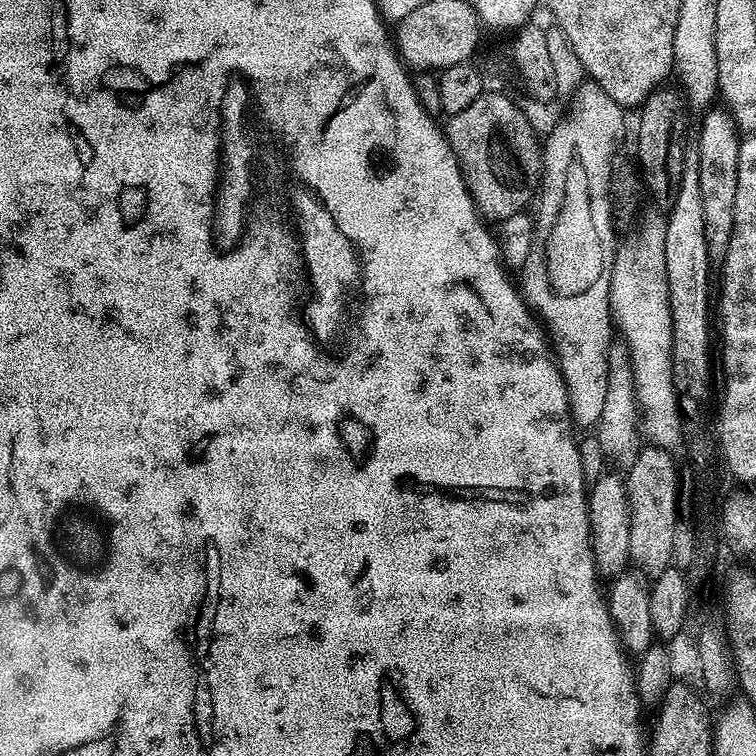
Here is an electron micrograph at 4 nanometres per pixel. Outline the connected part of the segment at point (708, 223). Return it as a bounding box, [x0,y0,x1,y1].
[698,106,740,262]

